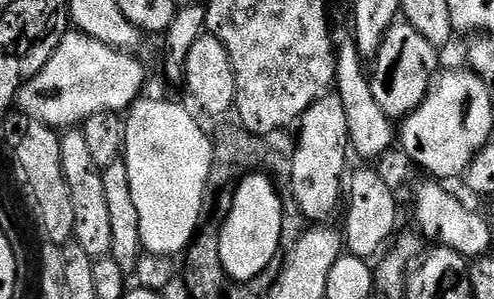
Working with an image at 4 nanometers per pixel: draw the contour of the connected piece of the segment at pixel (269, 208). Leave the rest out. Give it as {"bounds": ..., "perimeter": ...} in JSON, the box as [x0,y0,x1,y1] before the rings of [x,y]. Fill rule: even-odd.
{"bounds":[217,174,284,283],"perimeter":[[[246,174],[237,181],[238,189],[234,192],[234,205],[230,208],[230,213],[226,216],[226,221],[220,224],[218,234],[218,254],[217,261],[221,271],[231,276],[231,281],[242,283],[256,279],[266,268],[271,267],[279,259],[278,247],[284,244],[281,234],[281,200],[279,189],[275,181],[269,175],[252,176],[256,174]]]}

